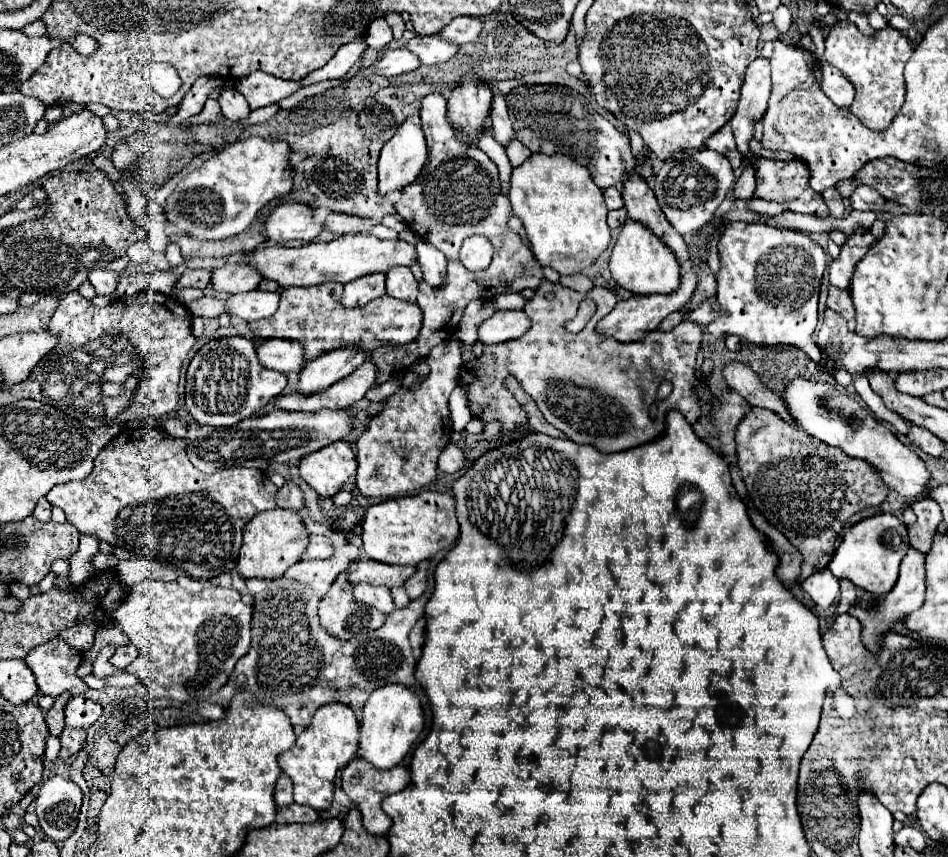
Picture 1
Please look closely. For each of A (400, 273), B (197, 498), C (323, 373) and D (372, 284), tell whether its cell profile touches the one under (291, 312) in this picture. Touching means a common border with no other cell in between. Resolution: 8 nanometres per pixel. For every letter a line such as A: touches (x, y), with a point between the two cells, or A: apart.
A: touches (399, 298)
B: apart
C: touches (338, 349)
D: touches (356, 305)

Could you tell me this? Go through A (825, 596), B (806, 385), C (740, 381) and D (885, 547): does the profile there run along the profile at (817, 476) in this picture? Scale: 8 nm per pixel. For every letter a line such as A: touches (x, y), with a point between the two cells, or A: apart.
A: touches (814, 573)
B: touches (846, 454)
C: touches (774, 412)
D: touches (831, 558)

